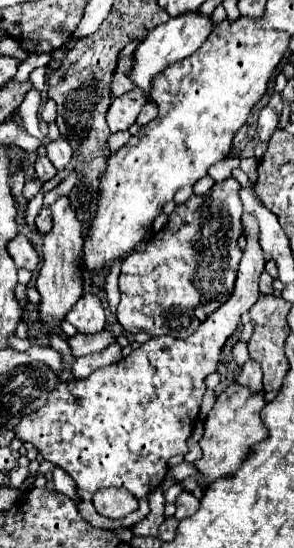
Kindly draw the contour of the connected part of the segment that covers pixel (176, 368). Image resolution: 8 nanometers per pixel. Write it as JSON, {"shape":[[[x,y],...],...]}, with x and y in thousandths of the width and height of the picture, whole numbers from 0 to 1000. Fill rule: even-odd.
{"shape":[[[857,389],[823,392],[823,414],[830,414],[830,432],[844,440],[816,487],[810,487],[810,509],[796,535],[782,538],[782,549],[728,568],[639,619],[592,619],[592,615],[517,615],[497,622],[483,633],[449,641],[429,655],[347,670],[320,677],[306,688],[272,692],[272,695],[231,695],[231,699],[197,699],[197,706],[170,717],[163,735],[75,761],[61,772],[54,797],[75,805],[109,808],[156,841],[184,845],[190,852],[211,852],[265,889],[265,903],[279,918],[265,922],[265,932],[279,943],[293,943],[299,954],[313,954],[333,965],[388,965],[388,962],[449,962],[476,947],[497,943],[503,929],[503,900],[524,896],[544,878],[558,874],[571,859],[571,838],[592,830],[626,830],[639,823],[639,797],[660,783],[660,772],[673,765],[687,721],[701,714],[694,688],[735,677],[735,666],[748,659],[748,641],[769,626],[769,619],[803,604],[816,593],[816,578],[844,571],[844,564],[878,549],[884,531],[878,531],[878,509],[898,495],[898,458],[884,451],[884,414],[878,400]],[[347,889],[422,889],[435,892],[463,911],[469,911],[469,929],[442,936],[442,943],[415,947],[367,947],[340,940],[320,922],[313,907],[333,892]]]}

